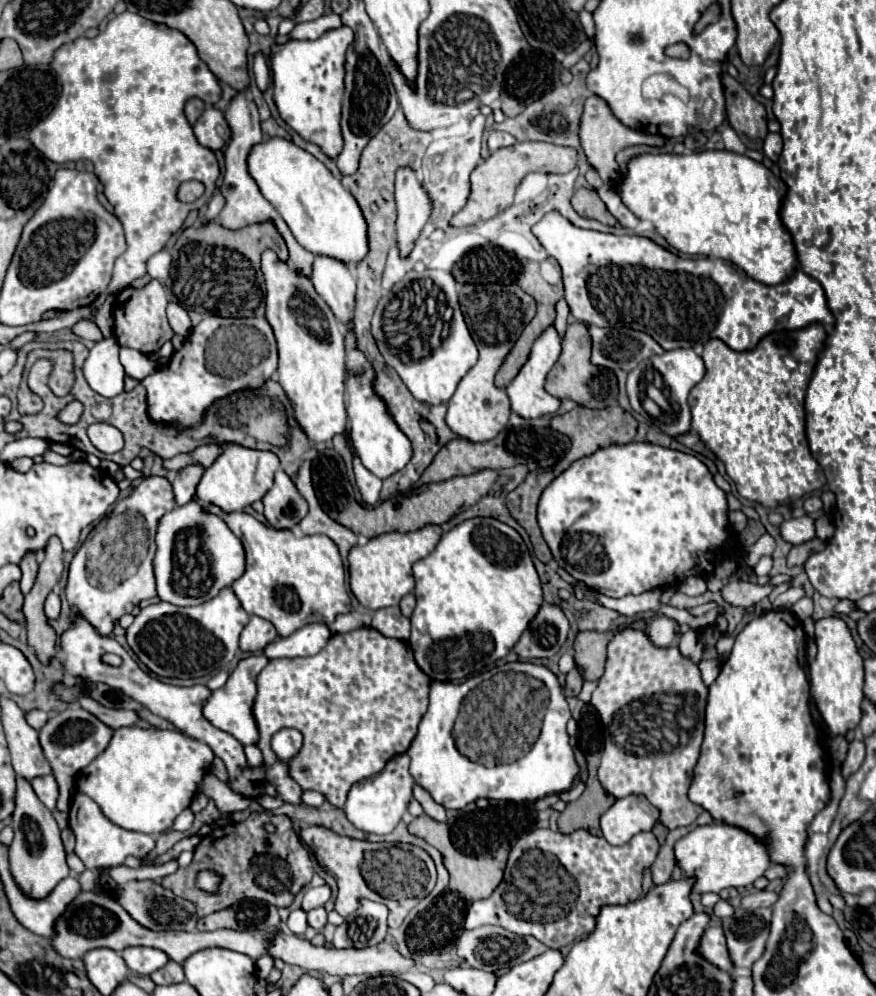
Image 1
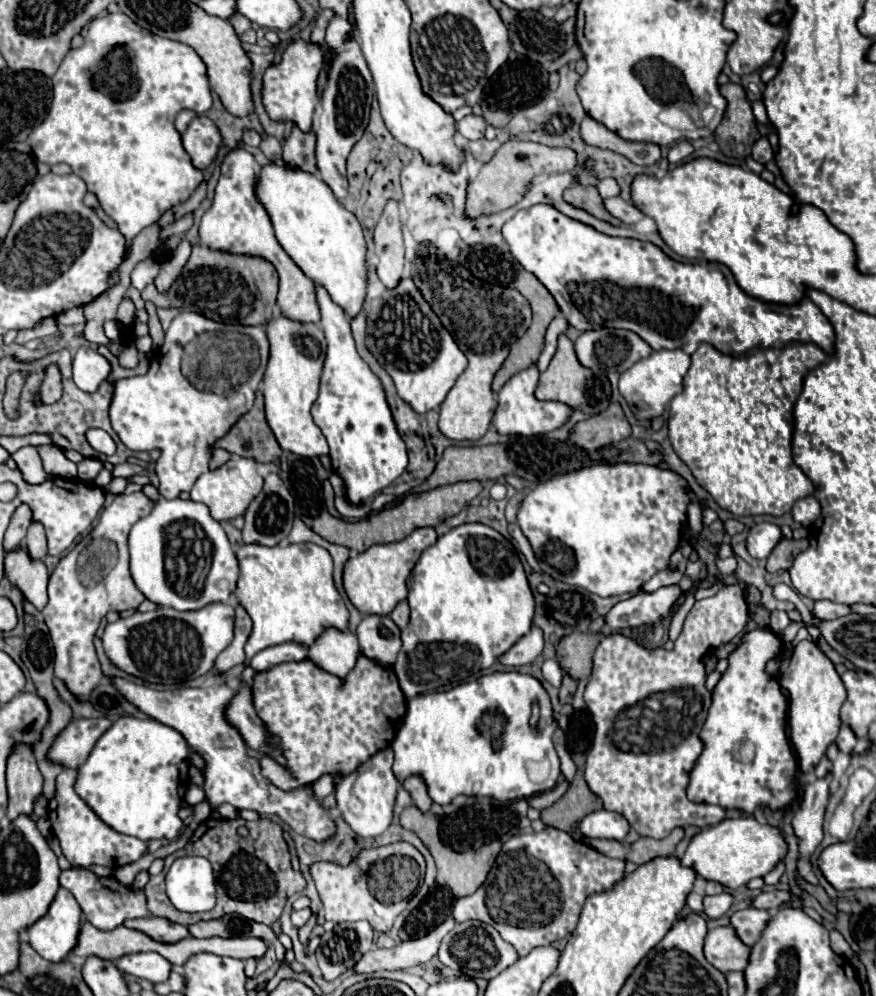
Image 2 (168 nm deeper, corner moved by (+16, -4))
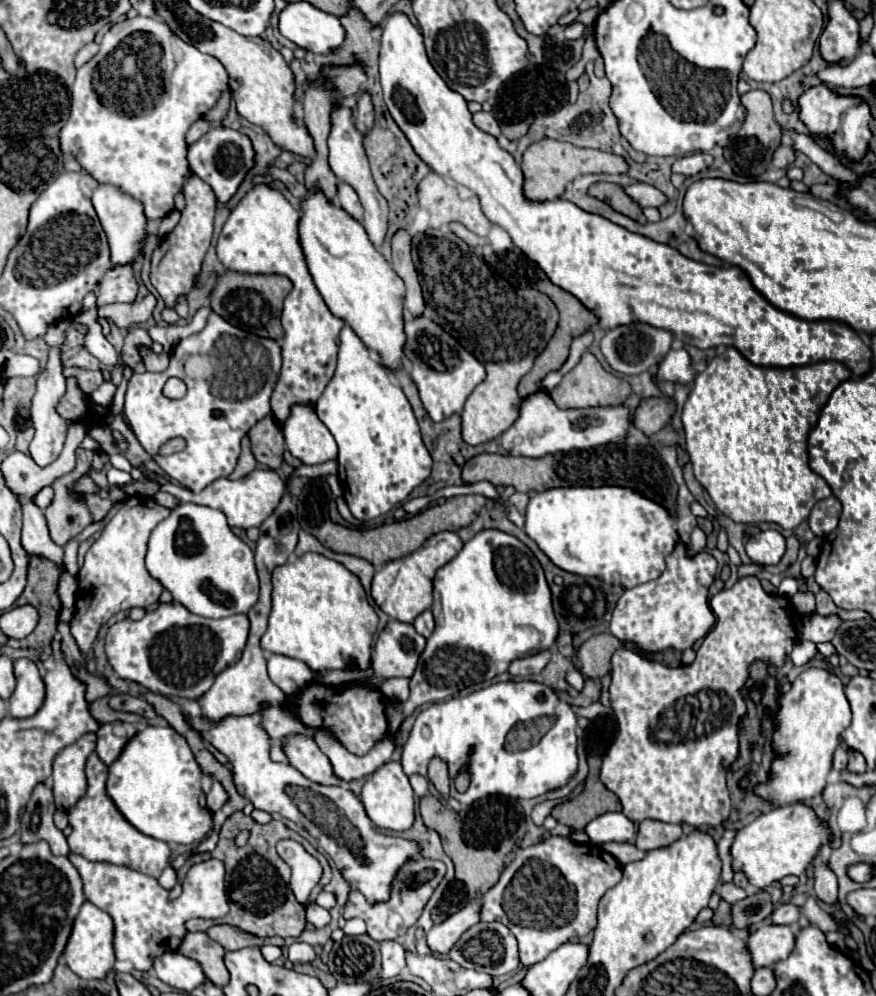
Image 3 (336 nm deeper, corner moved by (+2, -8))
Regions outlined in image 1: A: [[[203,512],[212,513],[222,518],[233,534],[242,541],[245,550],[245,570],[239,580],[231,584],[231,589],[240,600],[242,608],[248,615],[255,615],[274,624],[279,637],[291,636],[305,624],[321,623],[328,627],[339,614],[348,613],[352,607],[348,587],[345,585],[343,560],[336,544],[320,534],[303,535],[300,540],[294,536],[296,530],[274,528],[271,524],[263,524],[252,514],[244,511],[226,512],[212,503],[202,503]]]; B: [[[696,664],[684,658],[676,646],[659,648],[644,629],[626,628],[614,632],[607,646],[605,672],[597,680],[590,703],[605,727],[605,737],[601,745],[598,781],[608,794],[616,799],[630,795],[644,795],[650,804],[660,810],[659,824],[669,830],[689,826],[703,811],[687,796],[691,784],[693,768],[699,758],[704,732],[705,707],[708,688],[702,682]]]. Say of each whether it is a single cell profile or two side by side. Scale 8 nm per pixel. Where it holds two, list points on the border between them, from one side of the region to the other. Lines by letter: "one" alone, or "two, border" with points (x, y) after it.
A: one
B: one

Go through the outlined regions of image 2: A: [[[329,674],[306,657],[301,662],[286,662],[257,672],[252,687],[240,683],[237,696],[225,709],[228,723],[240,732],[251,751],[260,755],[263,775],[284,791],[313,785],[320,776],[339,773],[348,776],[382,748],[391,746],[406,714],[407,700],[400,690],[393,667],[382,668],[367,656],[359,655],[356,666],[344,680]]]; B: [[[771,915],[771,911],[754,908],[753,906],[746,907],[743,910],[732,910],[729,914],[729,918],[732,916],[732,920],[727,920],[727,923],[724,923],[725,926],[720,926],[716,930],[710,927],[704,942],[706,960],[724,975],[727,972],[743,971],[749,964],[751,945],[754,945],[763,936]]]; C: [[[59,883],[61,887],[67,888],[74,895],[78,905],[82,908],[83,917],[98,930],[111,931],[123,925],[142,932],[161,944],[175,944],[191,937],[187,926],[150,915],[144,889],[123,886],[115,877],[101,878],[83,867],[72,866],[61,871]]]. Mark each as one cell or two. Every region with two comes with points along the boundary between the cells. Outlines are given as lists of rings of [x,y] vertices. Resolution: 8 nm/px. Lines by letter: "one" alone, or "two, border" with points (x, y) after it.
A: two, border (251, 687), (253, 708), (279, 740), (286, 763), (283, 765), (266, 753), (260, 755)
B: two, border (727, 923), (737, 935), (750, 946)
C: two, border (150, 916), (128, 918), (123, 924)

